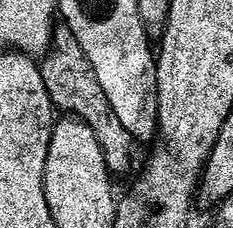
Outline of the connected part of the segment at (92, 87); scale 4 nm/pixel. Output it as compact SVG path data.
M66 27L56 28L51 46L42 54L38 66L41 79L45 79L45 91L49 91L52 106L56 110L63 109L59 111L64 114L79 117L89 123L89 127L93 127L93 135L97 135L97 143L101 143L108 171L113 175L125 172L131 165L132 137L117 119L113 107L109 107L109 99L105 99L101 83L97 83L97 75L93 75L89 59L85 59L85 51L81 51L81 43L73 39L73 31Z

